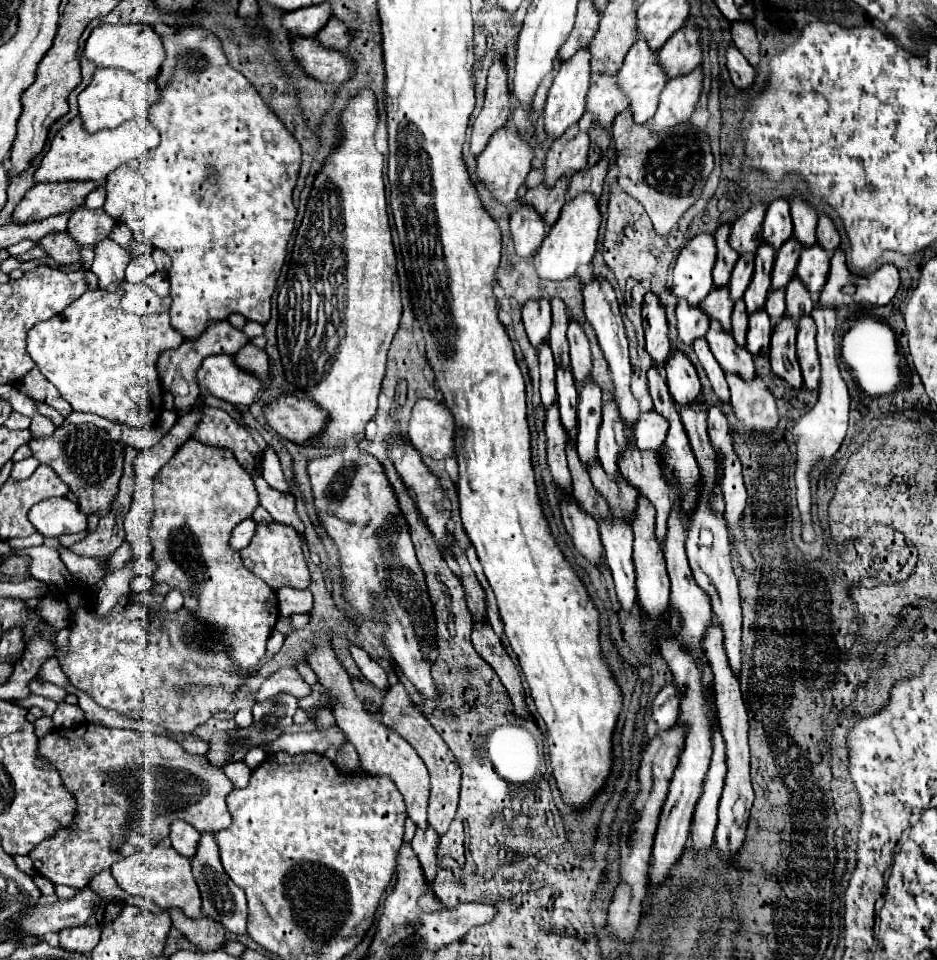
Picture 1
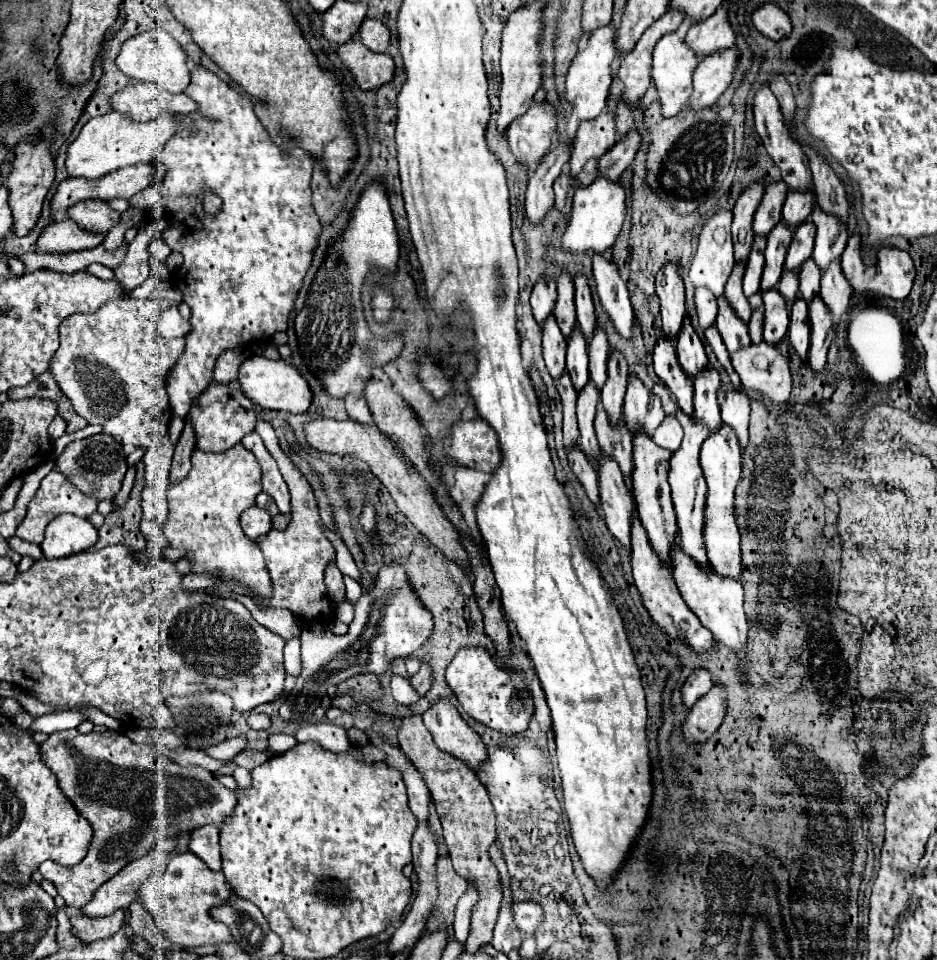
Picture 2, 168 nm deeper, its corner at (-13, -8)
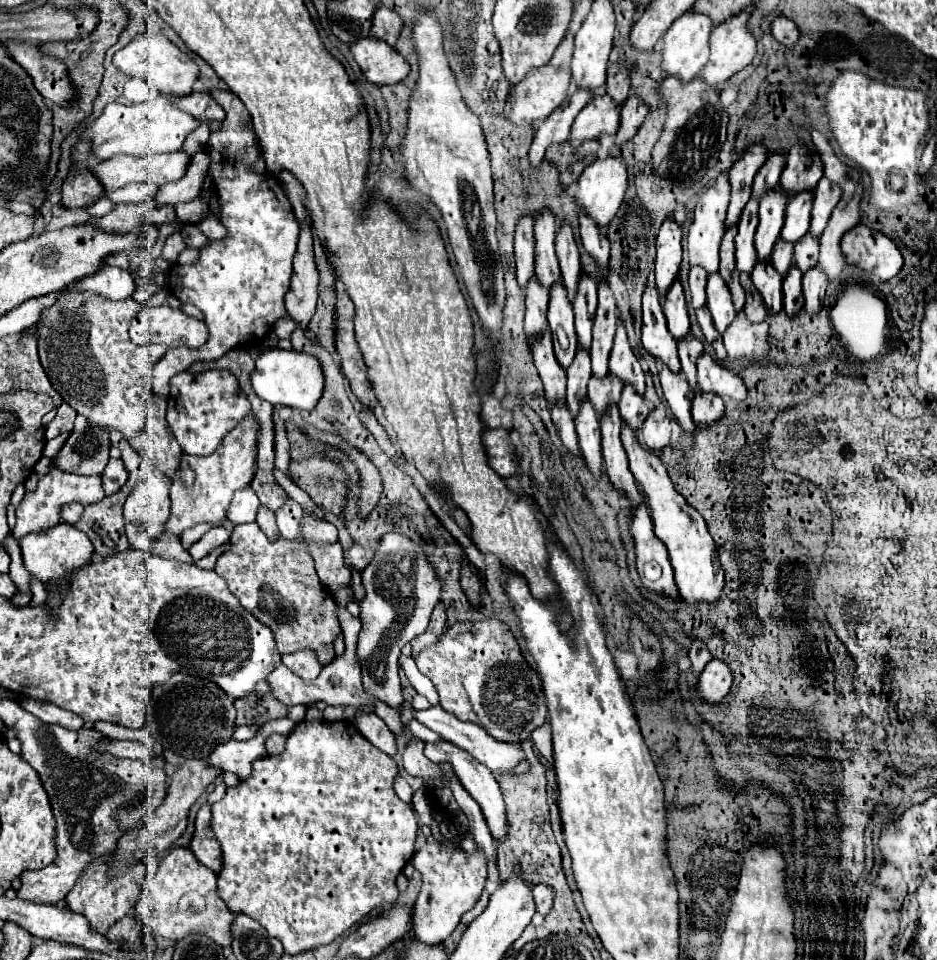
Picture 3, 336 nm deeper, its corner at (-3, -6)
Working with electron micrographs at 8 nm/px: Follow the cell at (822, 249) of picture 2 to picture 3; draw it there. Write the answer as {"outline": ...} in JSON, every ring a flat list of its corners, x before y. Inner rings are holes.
{"outline":[[822,178,818,182,818,186,814,190,814,206,812,206,812,224,810,224,812,236,822,236,840,196,842,196,840,188,836,184,832,184,830,180]]}

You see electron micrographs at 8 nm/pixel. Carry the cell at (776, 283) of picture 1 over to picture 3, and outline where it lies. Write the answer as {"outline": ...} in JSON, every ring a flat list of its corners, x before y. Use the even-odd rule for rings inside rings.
{"outline":[[812,192,796,194,786,206,786,224,782,228,782,240,796,244,810,228,810,210,812,210]]}

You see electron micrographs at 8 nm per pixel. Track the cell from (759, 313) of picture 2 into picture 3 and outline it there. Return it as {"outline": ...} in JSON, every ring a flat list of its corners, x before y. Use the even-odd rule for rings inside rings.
{"outline":[[742,274,740,276,740,284,742,284,744,292,746,292,746,306,744,306,746,318,750,318,750,322,762,322,766,318,766,306,762,302,760,294,756,292,756,288,752,286,750,276]]}

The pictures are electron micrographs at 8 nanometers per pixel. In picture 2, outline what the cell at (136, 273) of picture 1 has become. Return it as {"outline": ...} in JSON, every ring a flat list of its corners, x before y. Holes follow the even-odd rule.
{"outline":[[166,216,160,217,159,220,150,220,140,228,138,236,130,242,122,264,114,268,114,280,120,284,124,294,134,290,148,278,148,274,150,274,150,266,148,266,150,238,168,226,170,226,170,220]]}

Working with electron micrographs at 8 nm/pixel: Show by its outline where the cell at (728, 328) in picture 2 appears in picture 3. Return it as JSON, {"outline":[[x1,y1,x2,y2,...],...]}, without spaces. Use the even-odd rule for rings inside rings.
{"outline":[[710,274,708,276,708,286,706,286,706,308,712,314,714,326,720,334,724,334,724,330,730,326,730,322,734,322,734,318,738,316,738,312,732,306,732,296,730,290,726,286,726,282,722,282,720,274]]}

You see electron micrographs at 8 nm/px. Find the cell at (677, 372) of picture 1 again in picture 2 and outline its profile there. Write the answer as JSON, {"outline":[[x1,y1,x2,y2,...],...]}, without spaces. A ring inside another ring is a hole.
{"outline":[[684,318,684,324,676,336,676,352,678,352,678,360,680,366,684,368,684,372,688,372,692,378,704,368,708,366,708,358,704,352,704,344,698,338,696,330,692,328,690,318]]}

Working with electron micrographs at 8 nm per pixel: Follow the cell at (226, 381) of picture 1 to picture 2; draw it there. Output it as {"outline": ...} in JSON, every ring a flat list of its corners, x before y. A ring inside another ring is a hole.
{"outline":[[250,356,242,362,238,382,242,392,258,406,258,408,268,408,268,410,278,410,278,412,288,412,288,414,302,414,310,408,312,404,312,390,300,370,282,358,270,360,266,356]]}

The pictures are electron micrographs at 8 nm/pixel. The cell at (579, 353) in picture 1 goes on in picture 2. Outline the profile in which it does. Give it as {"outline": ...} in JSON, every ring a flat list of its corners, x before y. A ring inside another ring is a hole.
{"outline":[[584,274,574,276,576,284,576,318,578,318,578,328,582,334,588,338,596,330,596,314,594,314,594,302,592,302,592,292,588,286,588,278]]}

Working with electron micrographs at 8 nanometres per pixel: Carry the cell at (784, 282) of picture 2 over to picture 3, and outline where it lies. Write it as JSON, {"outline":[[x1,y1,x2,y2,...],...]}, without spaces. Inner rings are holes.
{"outline":[[778,240,776,246,774,246,774,254,770,256,770,262,772,262,772,266,774,266,782,276,784,276,784,274,790,270,790,266,792,266,792,252,794,252,794,246,790,246,790,244,782,242,782,240]]}

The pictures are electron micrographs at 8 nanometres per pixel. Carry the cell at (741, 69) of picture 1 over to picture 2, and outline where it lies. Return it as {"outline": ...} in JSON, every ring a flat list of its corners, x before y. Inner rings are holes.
{"outline":[[764,86,754,98,754,118,756,118,756,132,758,132,764,148,776,162,776,166,782,170,782,180,788,184,788,188,812,188,812,172,808,168,808,158,802,152,802,146,790,136,790,132,784,124,784,116,780,112,778,100,770,92,768,86]]}

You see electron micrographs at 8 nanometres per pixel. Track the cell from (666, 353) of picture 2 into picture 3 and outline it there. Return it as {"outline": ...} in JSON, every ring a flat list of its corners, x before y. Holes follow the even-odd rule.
{"outline":[[646,290,642,298,644,322,642,322,642,346,648,354,670,366,674,374,680,372,680,358,676,352,676,340,666,328,666,318,662,314,662,300,656,290]]}

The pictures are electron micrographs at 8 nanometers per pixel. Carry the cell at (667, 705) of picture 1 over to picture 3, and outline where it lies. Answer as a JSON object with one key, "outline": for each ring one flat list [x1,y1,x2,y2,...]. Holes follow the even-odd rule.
{"outline":[[692,642,688,656,690,656,690,660,692,660,692,674,694,674,694,676,700,676,702,670,704,670,704,666,712,660,708,648,706,648,702,642]]}

